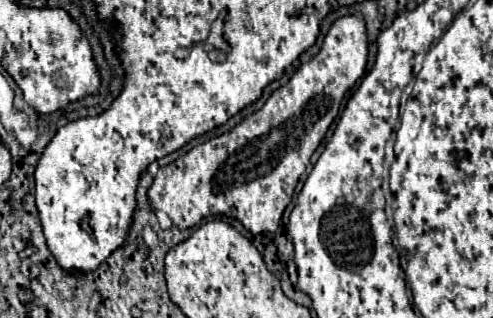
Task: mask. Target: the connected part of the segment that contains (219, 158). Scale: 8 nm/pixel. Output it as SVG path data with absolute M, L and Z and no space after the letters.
M357 16L337 18L329 26L329 32L325 34L321 50L309 62L303 62L289 78L289 82L277 88L267 98L263 108L245 116L229 132L209 138L207 142L191 148L181 158L159 168L159 172L153 178L153 184L147 190L151 208L155 212L165 212L173 220L173 224L181 230L199 224L207 216L223 214L237 218L251 234L275 232L281 214L291 202L295 186L303 176L313 152L325 138L331 122L337 118L343 96L365 74L365 64L367 64L365 22Z

